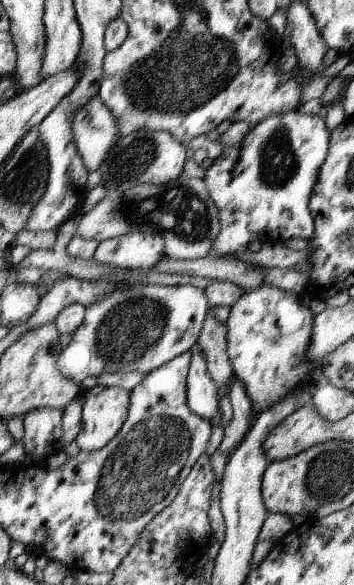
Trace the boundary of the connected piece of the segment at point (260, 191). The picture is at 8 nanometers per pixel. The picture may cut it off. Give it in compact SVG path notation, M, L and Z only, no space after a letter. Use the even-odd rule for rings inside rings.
M296 107L284 115L278 113L266 116L261 122L251 126L242 141L225 147L203 177L203 187L206 187L213 202L217 204L222 223L212 253L238 257L244 250L248 250L248 244L254 239L274 244L282 244L291 237L302 237L310 241L316 229L316 219L309 202L312 201L313 191L320 177L320 167L324 165L326 155L329 155L330 138L322 117L318 117L318 114L304 114Z

